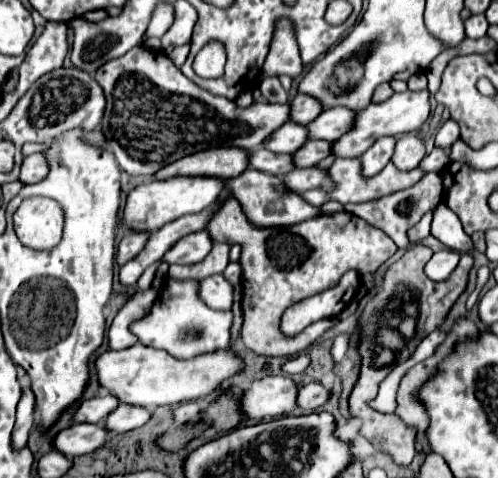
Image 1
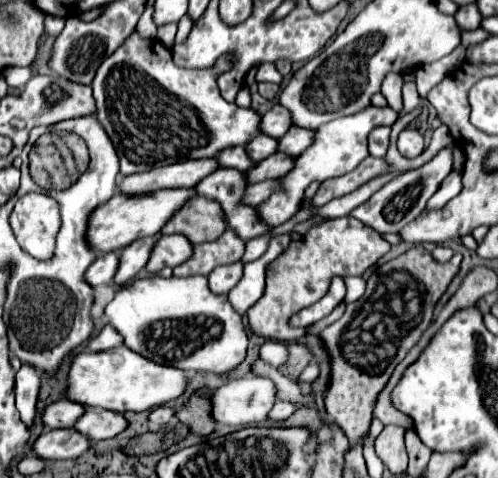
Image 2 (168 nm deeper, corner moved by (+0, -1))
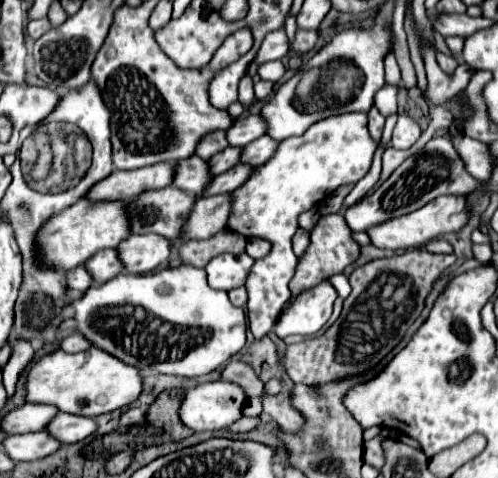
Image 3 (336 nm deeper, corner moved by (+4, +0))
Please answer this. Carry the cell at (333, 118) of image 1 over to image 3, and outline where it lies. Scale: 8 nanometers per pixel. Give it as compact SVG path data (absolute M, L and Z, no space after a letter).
M264 135L258 141L252 141L242 151L242 163L248 165L264 165L270 157L274 157L274 149L278 149L280 141L274 141L272 137Z

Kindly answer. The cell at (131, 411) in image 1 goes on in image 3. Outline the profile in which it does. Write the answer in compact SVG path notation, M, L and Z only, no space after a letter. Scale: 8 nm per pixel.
M58 413L50 425L48 431L58 437L62 443L78 443L86 437L90 437L98 429L98 423L94 417L82 417L82 415L70 415L70 413Z

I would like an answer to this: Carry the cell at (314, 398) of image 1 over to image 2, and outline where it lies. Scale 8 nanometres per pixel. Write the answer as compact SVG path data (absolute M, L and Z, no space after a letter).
M276 402L274 408L272 408L270 414L268 414L268 420L270 420L270 422L282 422L282 420L286 420L294 410L296 410L296 406L292 406L292 404L288 404L288 402Z

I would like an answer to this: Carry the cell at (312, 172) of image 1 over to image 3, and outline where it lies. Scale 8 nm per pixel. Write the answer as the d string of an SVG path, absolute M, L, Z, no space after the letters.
M232 193L198 199L186 223L186 233L178 243L188 239L208 239L214 233L226 229L226 217L230 217L232 201L234 201Z

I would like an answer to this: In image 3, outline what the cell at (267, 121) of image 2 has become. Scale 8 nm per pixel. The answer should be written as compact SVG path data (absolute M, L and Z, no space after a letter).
M250 115L244 119L238 117L226 133L232 147L246 147L250 141L256 141L262 135L266 135L266 119L262 115Z

